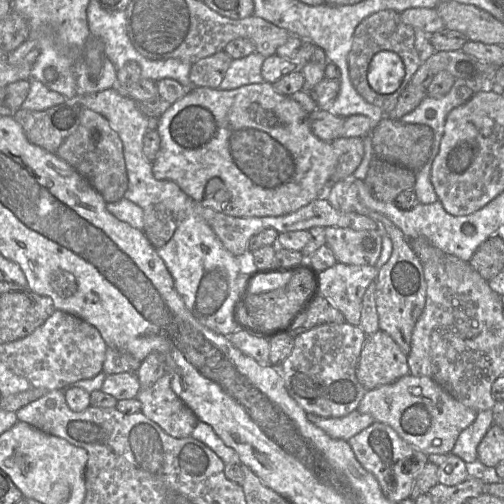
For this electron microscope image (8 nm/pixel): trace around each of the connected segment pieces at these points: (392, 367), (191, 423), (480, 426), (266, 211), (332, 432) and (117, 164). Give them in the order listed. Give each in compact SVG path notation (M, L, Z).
M385 332L367 336L356 368L358 382L366 391L391 384L409 374L407 355Z
M169 374L142 388L137 397L141 412L175 438L191 436L198 423L194 412L174 393Z
M491 409L478 412L475 420L460 433L451 453L464 462L477 464L481 468L480 464L477 463L477 447L493 425L493 412Z
M265 81L263 83L244 85L232 90L221 90L218 88L208 88L208 87L194 87L192 89L187 89L186 94L181 99L171 104L169 108L158 119L157 132L161 139L161 146L157 157L152 162L153 177L156 180L168 180L174 182L188 197L193 199L195 202L199 203L203 207L211 208L212 210L218 213L225 214L228 216L238 218L261 218L261 217L279 217L290 214L324 195L324 186L330 180L338 164L337 153L335 152L331 142L322 141L313 134L309 123L309 114L310 113L308 113L298 102L296 102L289 96L279 94L278 92L275 91L272 84L267 83Z
M357 410L341 418L322 418L308 413L307 419L329 437L347 442L375 422L370 415L361 414Z
M83 108L78 128L62 142L55 154L86 179L106 203L117 202L124 197L128 177L122 142L100 114Z

